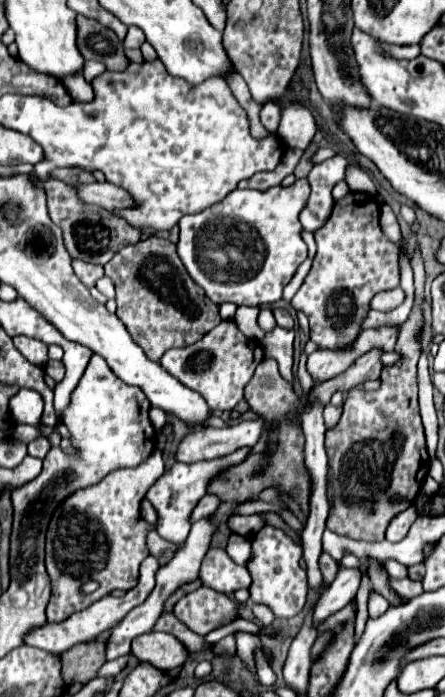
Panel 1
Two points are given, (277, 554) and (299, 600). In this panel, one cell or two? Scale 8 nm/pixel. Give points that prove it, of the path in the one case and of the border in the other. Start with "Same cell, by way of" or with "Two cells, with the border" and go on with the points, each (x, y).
Same cell, by way of (285, 564), (297, 582)

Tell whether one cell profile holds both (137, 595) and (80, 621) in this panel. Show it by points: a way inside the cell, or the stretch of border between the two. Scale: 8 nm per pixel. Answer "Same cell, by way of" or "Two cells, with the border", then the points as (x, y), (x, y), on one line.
Same cell, by way of (109, 613)

